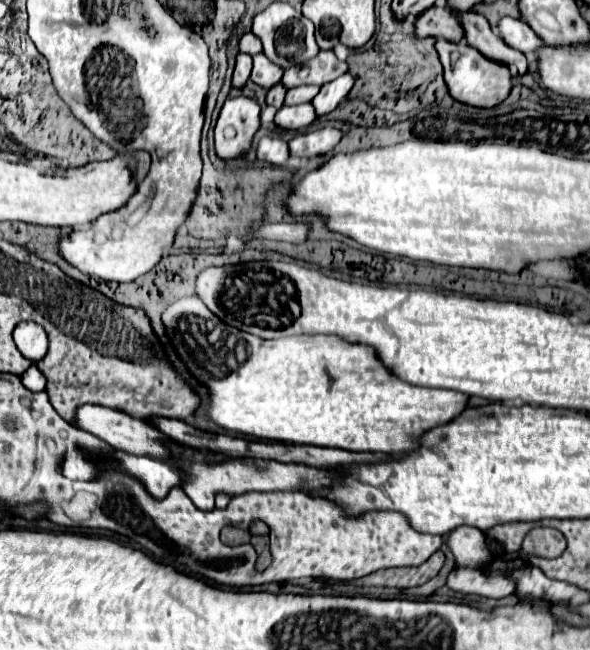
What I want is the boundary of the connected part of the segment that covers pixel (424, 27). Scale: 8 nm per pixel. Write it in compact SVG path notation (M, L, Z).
M432 5L422 11L414 19L414 33L416 37L436 37L460 43L464 39L464 31L452 11L444 5Z

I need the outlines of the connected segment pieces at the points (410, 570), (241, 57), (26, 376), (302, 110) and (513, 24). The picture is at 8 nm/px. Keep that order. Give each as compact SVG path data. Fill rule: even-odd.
M436 551L428 561L416 567L394 567L394 569L384 569L368 575L368 579L358 579L356 585L382 585L382 587L416 587L426 583L428 579L436 577L438 571L444 565L444 553Z
M238 53L232 85L234 85L234 87L242 87L242 85L248 81L250 71L252 71L252 57L250 57L248 53Z
M30 367L28 371L24 371L22 373L22 385L26 387L26 389L32 389L32 391L44 391L44 387L46 387L46 377L42 375L42 371L38 369L38 367Z
M312 103L302 105L282 105L276 113L276 125L282 129L302 129L316 119Z
M502 17L498 21L498 35L508 47L522 53L536 51L536 47L544 45L542 39L522 19L514 19L514 17Z

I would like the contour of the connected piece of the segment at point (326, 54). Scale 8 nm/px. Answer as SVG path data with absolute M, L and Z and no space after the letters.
M320 51L316 57L308 59L304 65L296 65L296 67L288 67L284 71L282 83L292 89L298 85L322 85L328 83L336 77L340 77L340 73L348 71L348 65L336 59L336 55L332 51Z

